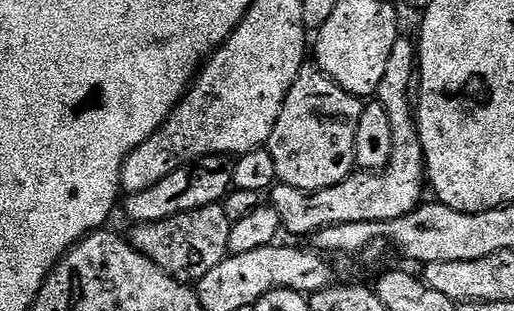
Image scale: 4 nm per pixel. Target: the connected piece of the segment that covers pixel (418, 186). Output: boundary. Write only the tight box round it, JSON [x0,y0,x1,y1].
[269,36,427,238]

